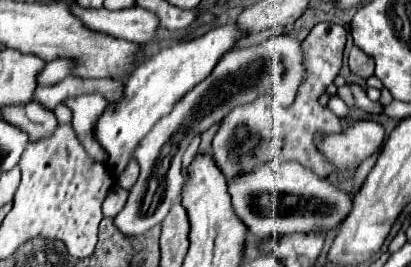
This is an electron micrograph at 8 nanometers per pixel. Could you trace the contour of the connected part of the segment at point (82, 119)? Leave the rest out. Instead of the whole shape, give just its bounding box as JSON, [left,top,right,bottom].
[64,93,110,159]

